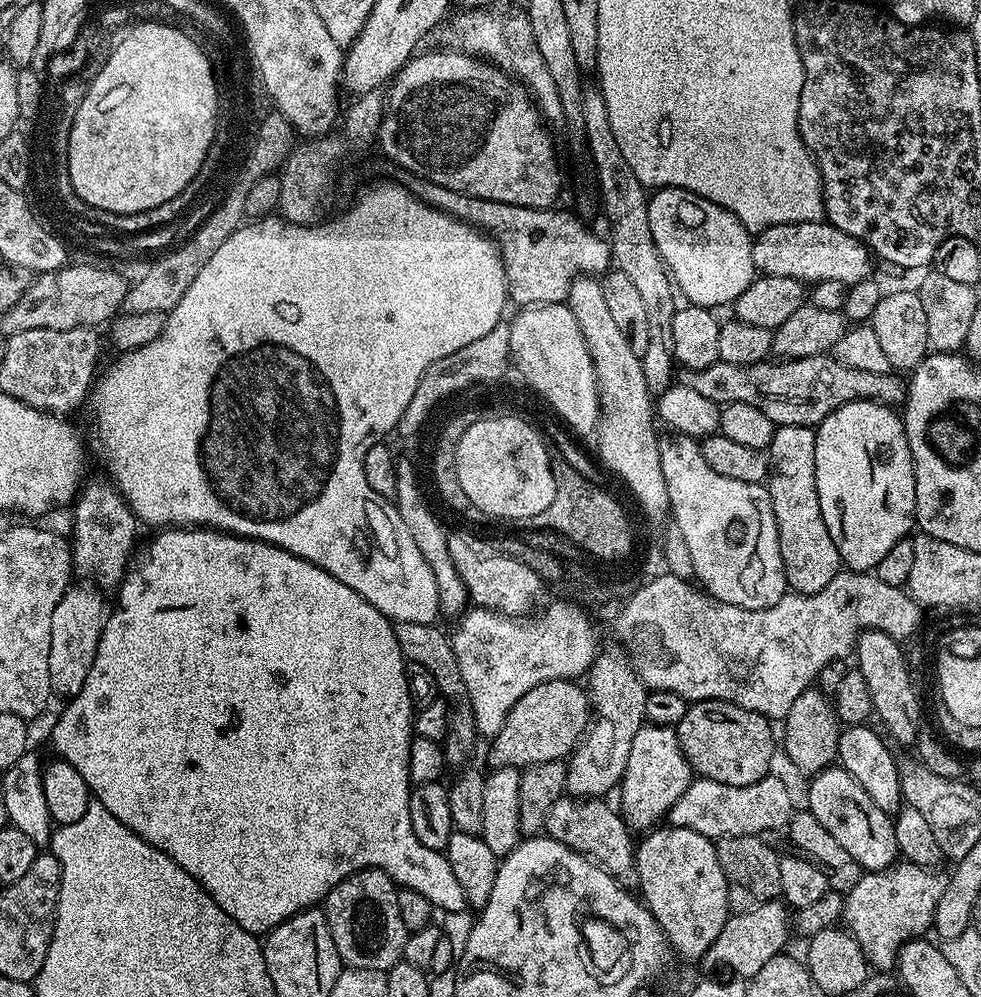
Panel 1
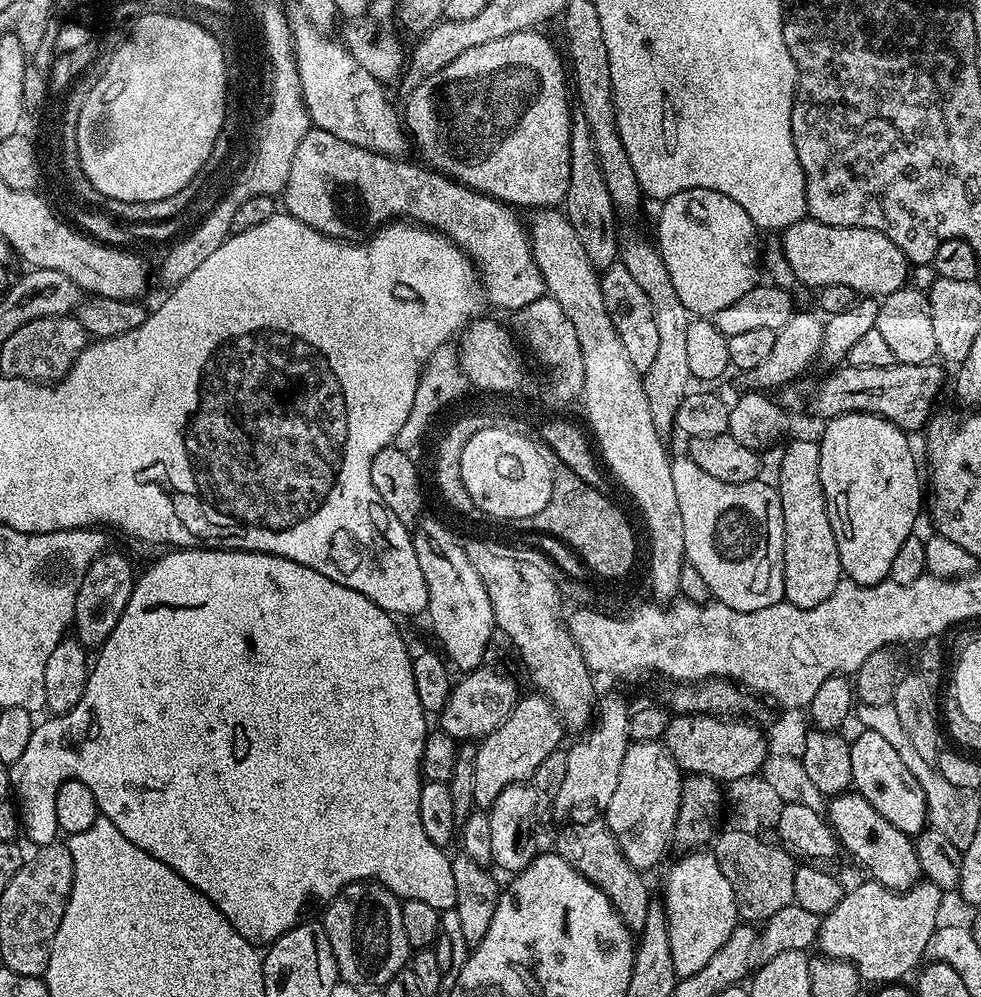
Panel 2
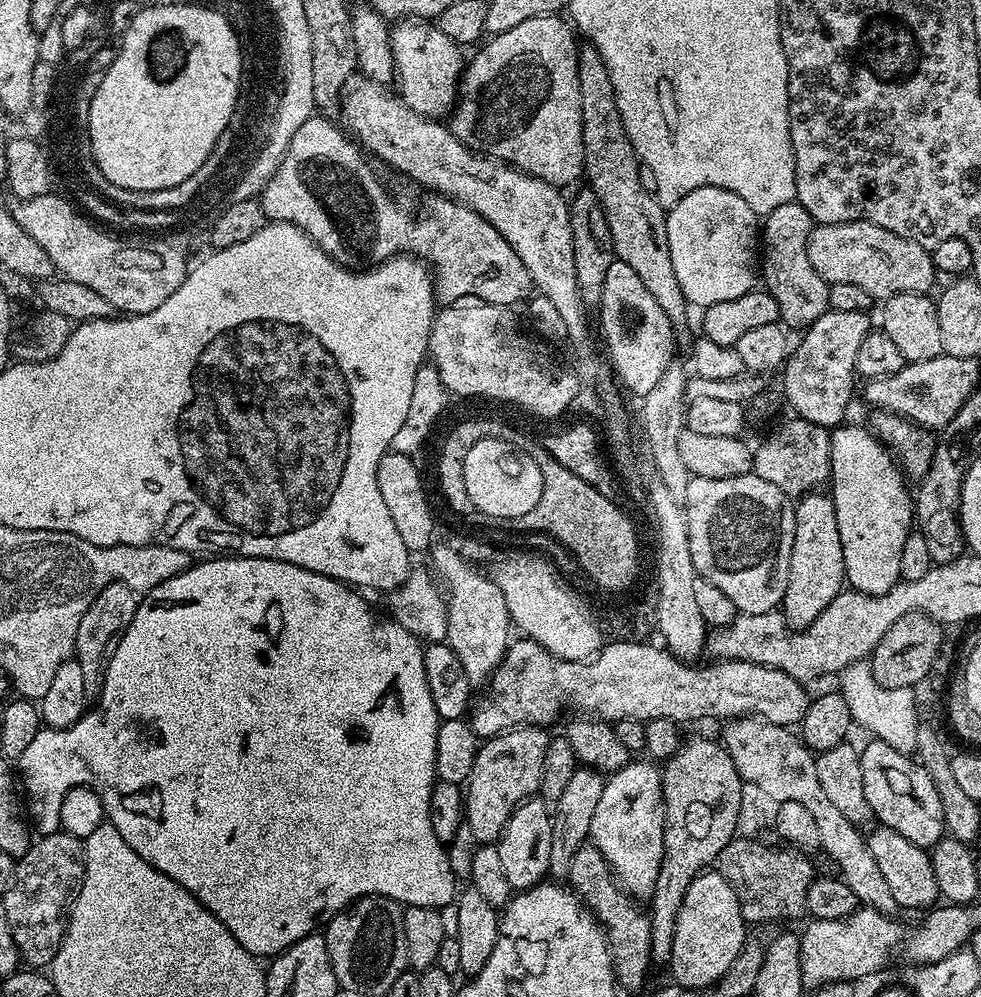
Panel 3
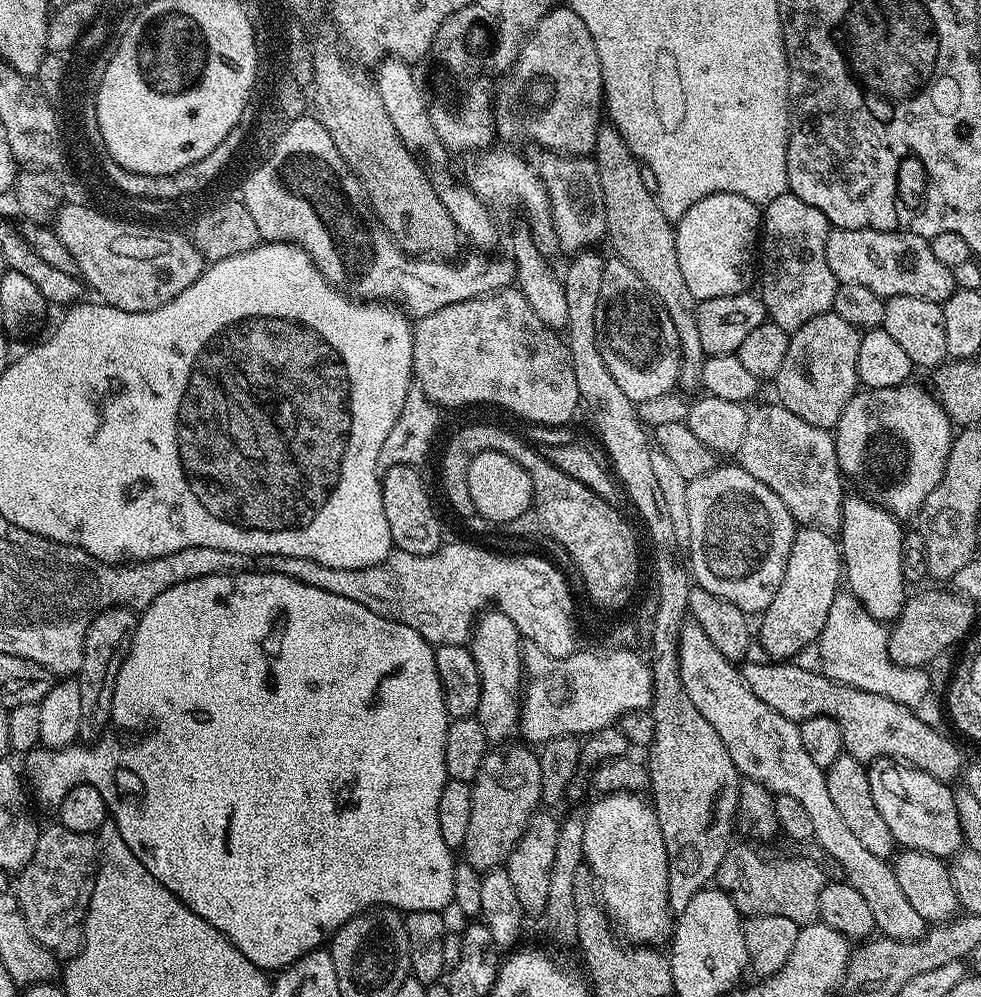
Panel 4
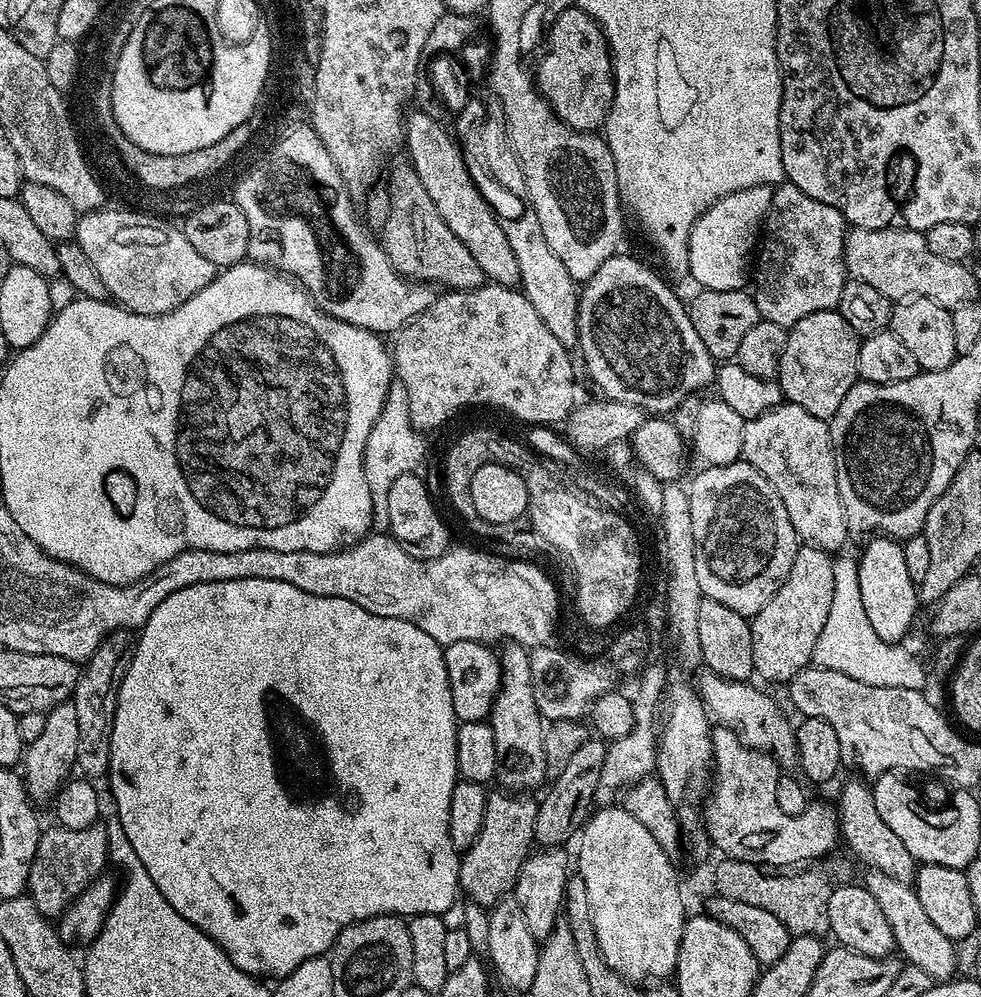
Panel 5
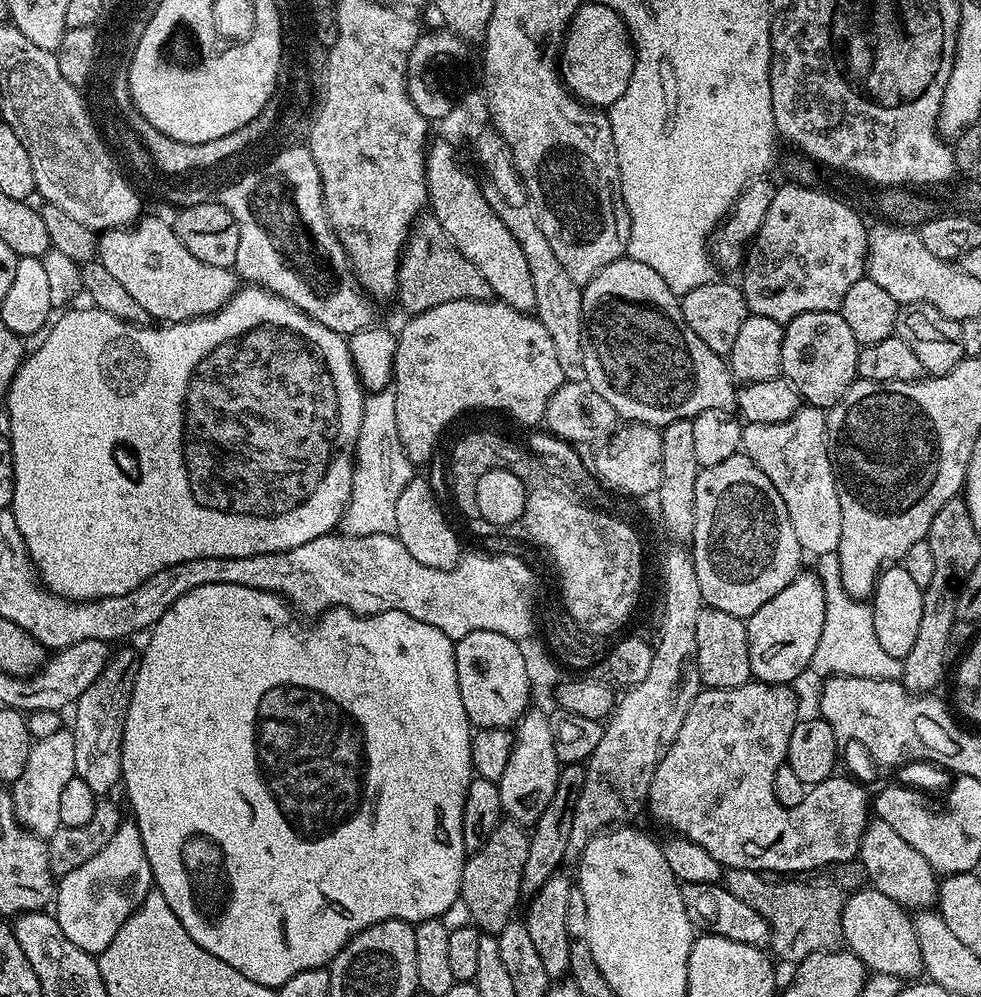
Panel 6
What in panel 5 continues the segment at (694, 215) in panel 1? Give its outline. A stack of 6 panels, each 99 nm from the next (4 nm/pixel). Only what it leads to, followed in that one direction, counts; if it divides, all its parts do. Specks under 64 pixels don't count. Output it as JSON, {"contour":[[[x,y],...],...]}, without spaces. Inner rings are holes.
{"contour":[[[766,184],[738,190],[729,196],[722,196],[700,215],[698,222],[694,222],[688,239],[687,275],[693,276],[701,289],[743,289],[747,280],[749,283],[750,257],[762,235],[772,194],[773,189]]]}

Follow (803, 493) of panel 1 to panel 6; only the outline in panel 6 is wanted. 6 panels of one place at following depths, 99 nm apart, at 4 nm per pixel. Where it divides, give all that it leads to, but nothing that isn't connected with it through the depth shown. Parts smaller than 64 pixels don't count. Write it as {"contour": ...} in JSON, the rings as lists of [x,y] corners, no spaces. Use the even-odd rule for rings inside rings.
{"contour":[[[804,570],[793,578],[790,586],[766,606],[747,617],[748,653],[753,677],[762,684],[791,685],[805,671],[809,671],[818,638],[822,638],[822,622],[826,622],[824,588],[815,571]]]}

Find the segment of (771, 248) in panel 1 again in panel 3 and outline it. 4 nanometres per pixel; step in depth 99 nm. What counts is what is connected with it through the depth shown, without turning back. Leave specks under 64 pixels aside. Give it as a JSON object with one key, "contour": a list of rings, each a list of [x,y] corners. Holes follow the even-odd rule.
{"contour":[[[855,220],[854,222],[838,222],[837,224],[816,224],[808,239],[808,261],[813,270],[822,277],[828,285],[838,282],[851,282],[852,285],[866,290],[873,301],[889,300],[894,294],[925,294],[933,290],[932,283],[938,279],[936,268],[932,265],[932,253],[927,248],[918,246],[906,238],[898,238],[890,230],[878,226],[874,222]]]}

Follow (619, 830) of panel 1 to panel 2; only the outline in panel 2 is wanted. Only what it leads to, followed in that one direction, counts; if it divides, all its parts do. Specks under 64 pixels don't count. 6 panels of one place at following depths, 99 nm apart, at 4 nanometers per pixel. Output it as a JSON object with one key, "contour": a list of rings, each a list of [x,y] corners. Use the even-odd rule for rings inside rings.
{"contour":[[[588,818],[583,822],[568,822],[556,836],[555,851],[563,856],[574,870],[578,870],[590,882],[594,882],[610,898],[616,907],[616,912],[624,920],[625,926],[633,930],[643,928],[650,897],[648,897],[648,884],[643,880],[641,869],[633,866],[622,854],[616,836],[608,829],[603,819]]]}

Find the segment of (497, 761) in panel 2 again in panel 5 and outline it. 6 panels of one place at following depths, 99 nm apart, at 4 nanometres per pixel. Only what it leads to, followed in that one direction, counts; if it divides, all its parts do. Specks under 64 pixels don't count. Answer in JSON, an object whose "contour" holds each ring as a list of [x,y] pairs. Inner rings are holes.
{"contour":[[[507,790],[488,792],[486,814],[482,817],[482,830],[474,846],[460,857],[460,892],[469,901],[490,909],[516,887],[516,879],[533,851],[536,838],[536,805],[528,794],[513,794]]]}

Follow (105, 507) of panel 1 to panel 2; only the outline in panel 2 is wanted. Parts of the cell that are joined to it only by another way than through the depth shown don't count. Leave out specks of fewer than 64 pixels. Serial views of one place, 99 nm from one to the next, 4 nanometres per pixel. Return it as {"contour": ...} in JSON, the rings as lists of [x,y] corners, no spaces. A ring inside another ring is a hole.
{"contour":[[[105,551],[97,556],[96,561],[88,568],[84,580],[78,590],[76,614],[74,617],[74,636],[85,649],[96,650],[110,638],[114,626],[118,626],[118,618],[122,618],[122,610],[126,602],[130,602],[134,571],[128,560],[120,552]]]}

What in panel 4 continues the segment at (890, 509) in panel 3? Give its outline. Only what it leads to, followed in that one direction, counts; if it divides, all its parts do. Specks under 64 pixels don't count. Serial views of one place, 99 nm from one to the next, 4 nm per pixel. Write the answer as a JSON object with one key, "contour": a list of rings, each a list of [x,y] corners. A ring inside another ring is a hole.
{"contour":[[[860,494],[855,495],[849,495],[845,499],[844,517],[840,519],[838,529],[838,543],[842,553],[842,576],[846,581],[847,591],[856,595],[858,602],[875,620],[895,622],[904,608],[906,599],[906,585],[902,574],[902,538],[905,529],[901,521],[891,516],[886,509],[879,508],[873,500]]]}

